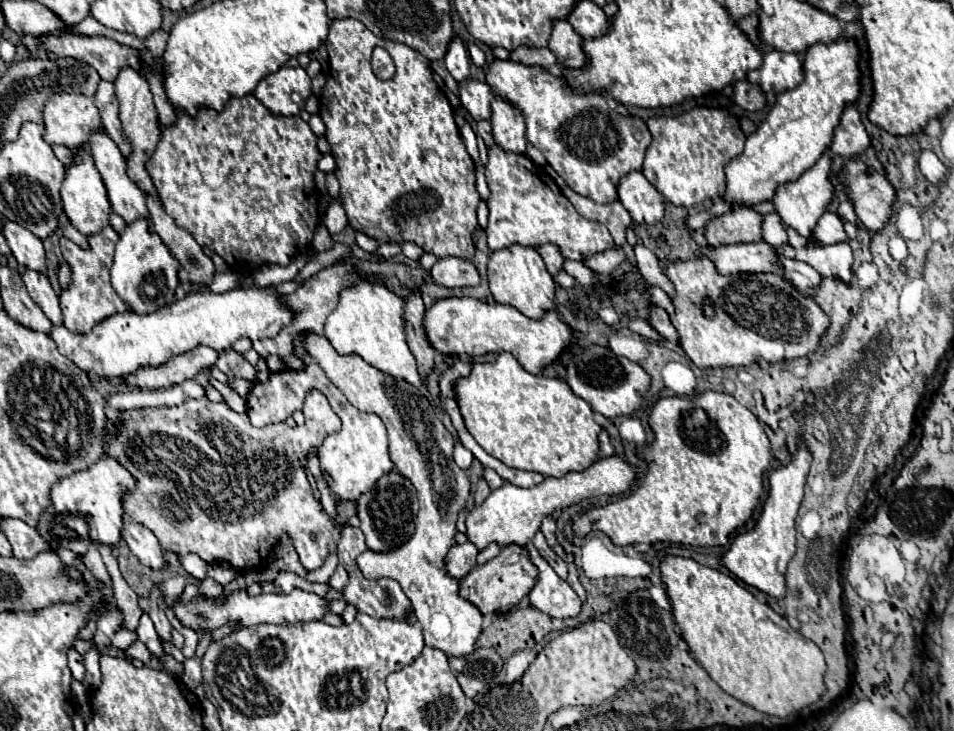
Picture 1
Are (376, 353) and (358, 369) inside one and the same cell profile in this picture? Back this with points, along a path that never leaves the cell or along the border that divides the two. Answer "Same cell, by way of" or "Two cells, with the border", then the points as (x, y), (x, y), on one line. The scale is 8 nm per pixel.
Two cells, with the border (330, 342), (340, 354), (359, 354), (359, 357), (362, 357), (368, 364), (375, 366), (378, 370), (391, 374), (394, 378), (406, 380)

